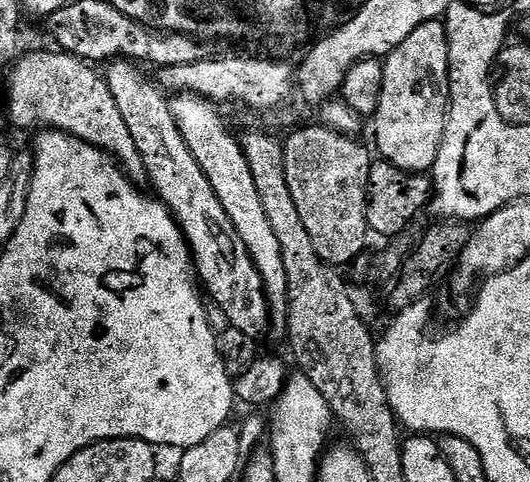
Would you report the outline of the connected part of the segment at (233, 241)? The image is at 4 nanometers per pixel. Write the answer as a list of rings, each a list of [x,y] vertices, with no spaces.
[[[119,58],[107,68],[110,69],[104,72],[106,85],[112,90],[112,98],[116,98],[116,106],[136,141],[140,158],[144,158],[153,195],[166,205],[186,235],[186,244],[194,257],[194,271],[205,295],[220,306],[228,322],[248,334],[248,338],[265,337],[270,330],[270,299],[266,297],[260,270],[256,270],[248,246],[244,246],[244,238],[236,234],[232,218],[228,218],[224,206],[220,206],[212,182],[208,182],[204,170],[200,170],[200,162],[196,162],[192,150],[188,150],[188,142],[184,142],[176,126],[167,93],[153,75],[145,76],[142,73],[145,71],[133,60]]]

